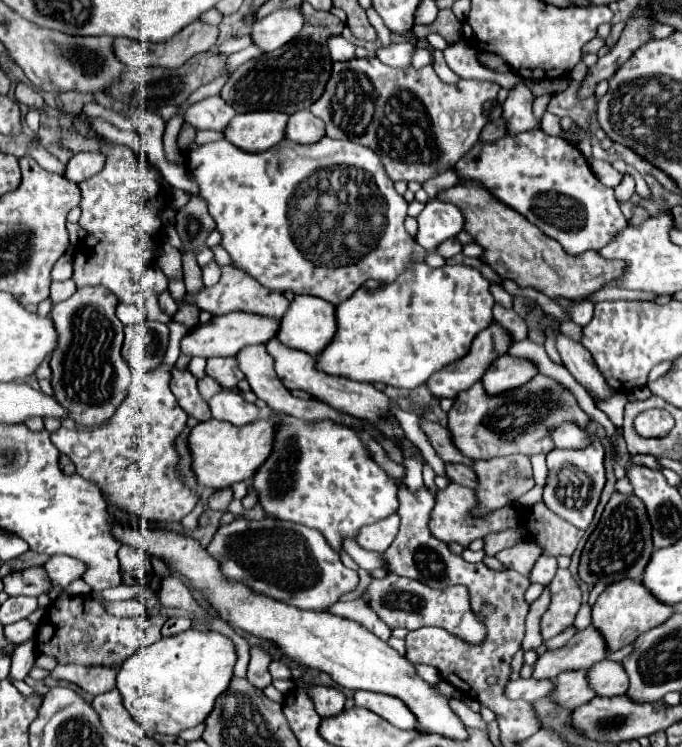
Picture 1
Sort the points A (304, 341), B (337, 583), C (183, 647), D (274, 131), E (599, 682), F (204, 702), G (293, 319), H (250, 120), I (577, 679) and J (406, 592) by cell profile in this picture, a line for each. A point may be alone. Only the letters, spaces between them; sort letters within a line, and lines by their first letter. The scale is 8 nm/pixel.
A G
B
C F
D H
E
I
J

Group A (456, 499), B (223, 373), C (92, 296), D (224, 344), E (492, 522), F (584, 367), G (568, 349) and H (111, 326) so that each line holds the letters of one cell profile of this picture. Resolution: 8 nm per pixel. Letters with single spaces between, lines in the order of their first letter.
A E
B
C H
D
F G

